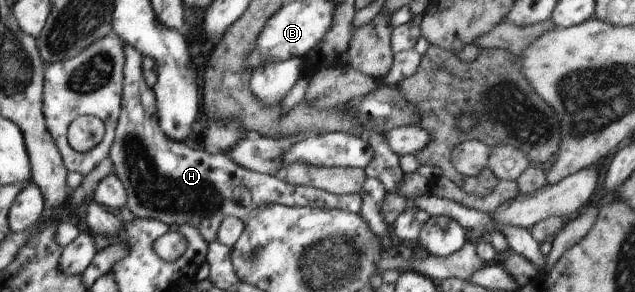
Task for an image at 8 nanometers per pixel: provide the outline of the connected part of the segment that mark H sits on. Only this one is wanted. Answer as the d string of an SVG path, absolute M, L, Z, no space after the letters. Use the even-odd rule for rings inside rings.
M125 45L127 63L125 66L125 92L122 103L121 119L117 128L117 140L114 143L111 161L115 175L121 178L128 193L128 209L138 218L153 218L166 223L168 228L178 228L182 224L194 227L200 236L210 245L217 243L220 223L228 216L236 217L244 223L251 212L259 206L281 204L284 206L307 206L310 208L338 209L358 214L361 198L358 194L330 194L309 186L292 186L278 176L270 176L243 169L232 162L224 152L211 153L208 150L190 149L184 143L168 141L158 125L157 98L147 85L143 69L144 55L132 45Z

